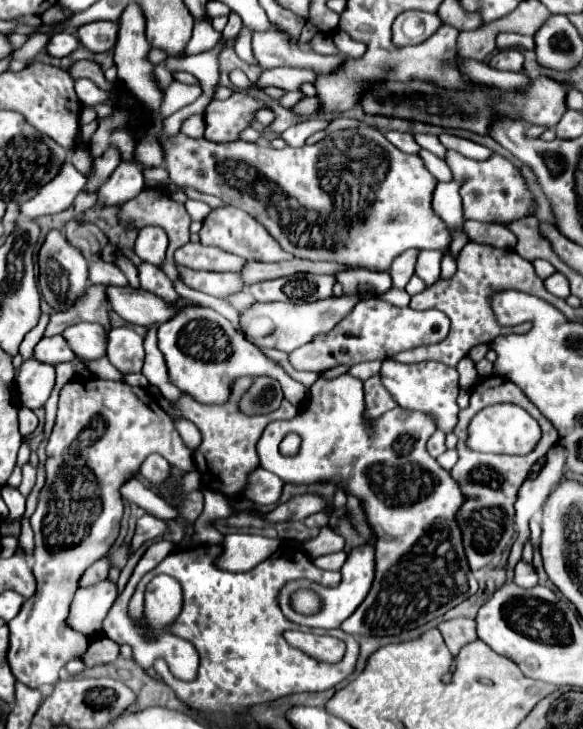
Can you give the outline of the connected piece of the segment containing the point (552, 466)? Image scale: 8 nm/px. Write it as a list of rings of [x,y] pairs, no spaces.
[[[554,445],[546,454],[546,462],[542,471],[534,479],[526,479],[518,489],[516,499],[516,523],[518,523],[518,539],[512,547],[508,559],[508,571],[512,571],[514,563],[522,557],[522,545],[530,537],[528,519],[544,505],[552,487],[562,479],[562,465],[566,463],[566,449],[562,445]]]

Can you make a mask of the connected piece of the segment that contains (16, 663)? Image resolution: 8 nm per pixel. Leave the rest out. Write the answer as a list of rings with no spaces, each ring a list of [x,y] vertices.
[[[74,379],[62,387],[56,423],[46,445],[46,485],[40,491],[38,505],[30,521],[36,541],[32,571],[38,581],[38,589],[28,601],[24,601],[20,613],[8,623],[8,663],[20,683],[32,689],[38,689],[44,683],[56,683],[58,671],[70,659],[78,659],[86,651],[88,637],[82,633],[74,633],[66,625],[70,601],[82,573],[94,561],[108,555],[114,537],[118,535],[120,519],[124,513],[120,487],[136,469],[140,469],[142,461],[150,453],[168,455],[168,463],[172,463],[180,471],[192,471],[192,451],[182,443],[172,419],[160,409],[158,401],[148,393],[148,389],[104,379]]]

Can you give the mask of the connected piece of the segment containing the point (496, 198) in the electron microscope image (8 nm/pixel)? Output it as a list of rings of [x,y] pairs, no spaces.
[[[448,149],[444,161],[450,167],[454,181],[458,177],[466,177],[468,179],[460,189],[464,219],[508,225],[510,221],[516,221],[516,219],[522,219],[522,217],[530,217],[530,215],[536,213],[534,195],[528,189],[522,173],[508,159],[504,159],[502,155],[494,153],[486,161],[474,161],[474,159],[468,159],[468,157],[460,155],[458,151],[450,151]]]

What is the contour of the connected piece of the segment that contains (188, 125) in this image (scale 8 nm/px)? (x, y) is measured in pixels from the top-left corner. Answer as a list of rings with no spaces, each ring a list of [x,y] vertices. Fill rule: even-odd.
[[[192,115],[190,119],[184,121],[180,131],[190,135],[190,137],[202,137],[204,135],[204,117],[202,115]]]

